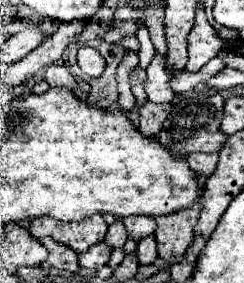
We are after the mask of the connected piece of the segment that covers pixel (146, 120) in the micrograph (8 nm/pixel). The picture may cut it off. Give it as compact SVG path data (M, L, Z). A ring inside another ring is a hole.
M145 101L139 107L139 131L145 137L155 137L161 131L161 123L167 119L169 111L171 111L171 103L151 103Z

